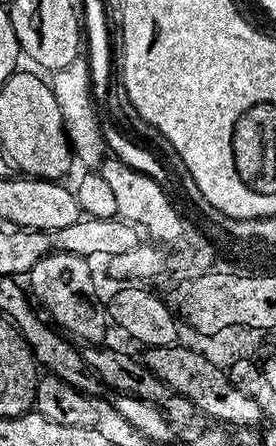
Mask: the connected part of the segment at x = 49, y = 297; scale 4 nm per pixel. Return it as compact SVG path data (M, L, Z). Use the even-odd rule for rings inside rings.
M59 250L40 258L27 275L27 290L32 301L46 315L50 314L52 325L64 332L74 343L85 341L85 344L101 344L107 327L107 310L97 303L97 290L93 287L93 270L90 259L80 258Z

